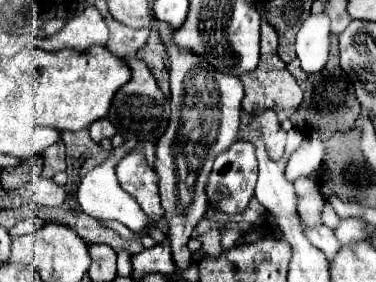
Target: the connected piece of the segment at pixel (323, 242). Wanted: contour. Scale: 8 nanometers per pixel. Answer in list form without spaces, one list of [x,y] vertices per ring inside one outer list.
[[[302,223],[302,227],[304,227],[308,239],[310,239],[320,251],[324,251],[324,255],[326,255],[328,261],[332,261],[332,259],[336,257],[336,253],[340,251],[340,247],[342,247],[340,241],[334,237],[332,229],[328,229],[326,225],[320,225],[320,227],[316,227],[316,229],[308,229],[304,223]]]

